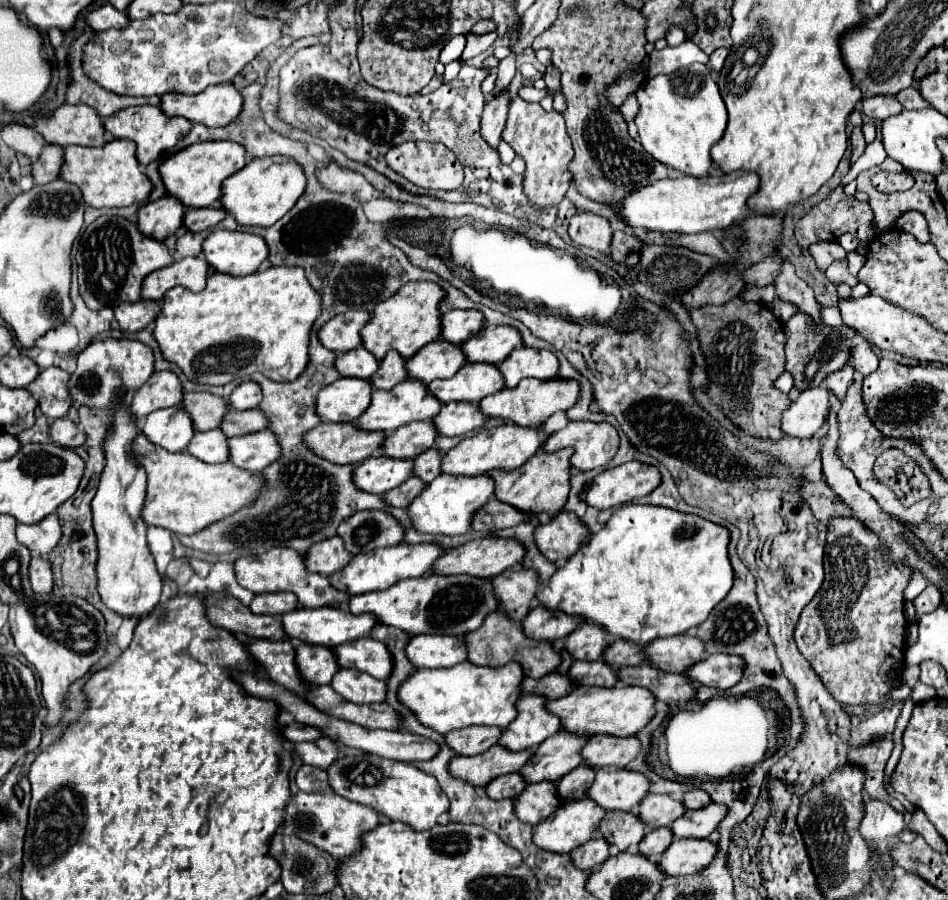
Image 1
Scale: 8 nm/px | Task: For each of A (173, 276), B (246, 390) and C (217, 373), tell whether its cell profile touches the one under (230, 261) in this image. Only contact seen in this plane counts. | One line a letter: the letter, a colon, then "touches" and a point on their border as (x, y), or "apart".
A: touches (206, 262)
B: apart
C: touches (235, 276)

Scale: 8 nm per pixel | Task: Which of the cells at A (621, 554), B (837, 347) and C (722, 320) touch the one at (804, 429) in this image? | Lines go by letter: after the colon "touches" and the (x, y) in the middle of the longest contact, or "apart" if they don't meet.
A: apart
B: touches (812, 386)
C: touches (780, 418)

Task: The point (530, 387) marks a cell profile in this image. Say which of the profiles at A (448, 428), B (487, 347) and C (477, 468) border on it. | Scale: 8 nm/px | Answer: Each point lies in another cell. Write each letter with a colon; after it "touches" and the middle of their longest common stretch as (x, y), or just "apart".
A: touches (480, 411)
B: apart
C: touches (524, 426)

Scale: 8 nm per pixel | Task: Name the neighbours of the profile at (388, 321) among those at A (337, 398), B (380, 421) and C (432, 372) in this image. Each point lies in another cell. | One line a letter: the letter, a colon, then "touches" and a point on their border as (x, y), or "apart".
A: apart
B: apart
C: touches (421, 348)

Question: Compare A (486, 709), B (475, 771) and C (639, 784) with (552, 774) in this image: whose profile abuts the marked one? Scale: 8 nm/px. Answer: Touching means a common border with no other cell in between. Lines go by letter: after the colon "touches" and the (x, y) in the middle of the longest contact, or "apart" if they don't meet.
A: apart
B: touches (526, 761)
C: apart

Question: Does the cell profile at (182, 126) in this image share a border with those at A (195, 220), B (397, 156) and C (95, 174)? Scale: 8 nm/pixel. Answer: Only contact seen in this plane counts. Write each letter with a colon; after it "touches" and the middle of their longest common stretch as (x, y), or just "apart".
A: apart
B: apart
C: touches (135, 148)

